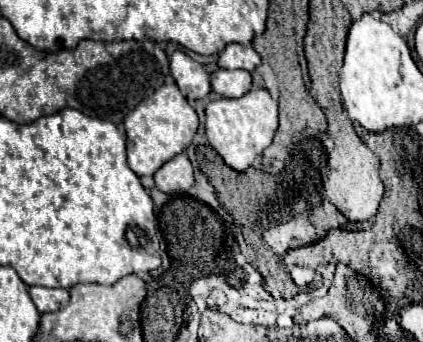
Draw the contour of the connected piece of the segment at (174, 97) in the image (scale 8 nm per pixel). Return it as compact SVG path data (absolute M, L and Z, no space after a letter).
M161 85L151 97L143 99L133 111L129 111L123 119L127 133L127 163L139 175L153 177L153 173L173 159L173 155L181 153L197 133L199 121L195 109L187 103L187 99L179 93L177 85Z

